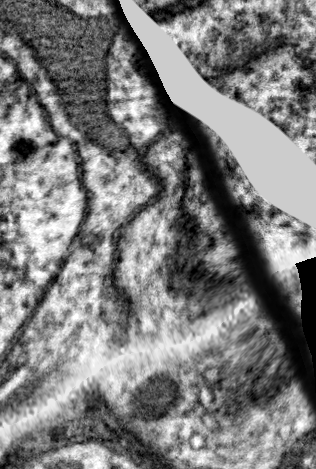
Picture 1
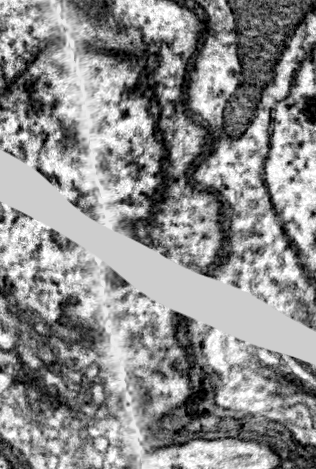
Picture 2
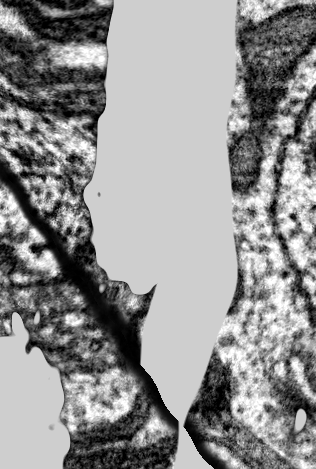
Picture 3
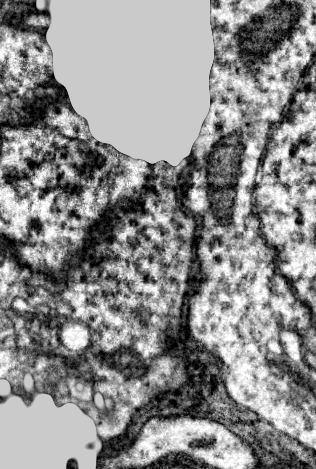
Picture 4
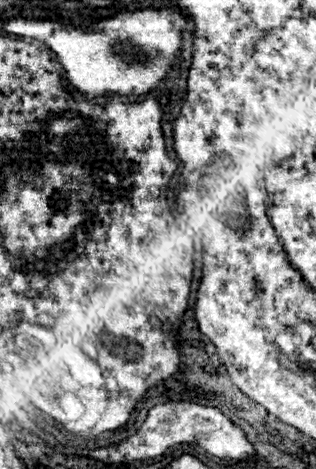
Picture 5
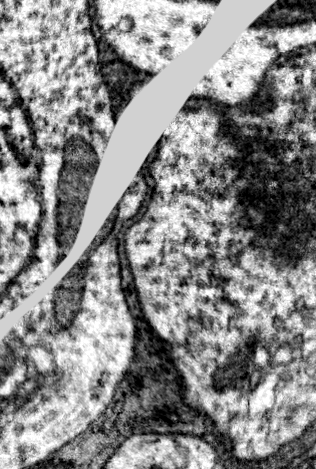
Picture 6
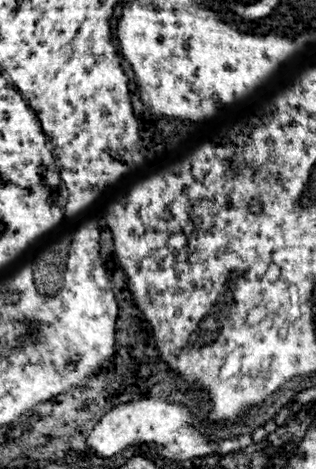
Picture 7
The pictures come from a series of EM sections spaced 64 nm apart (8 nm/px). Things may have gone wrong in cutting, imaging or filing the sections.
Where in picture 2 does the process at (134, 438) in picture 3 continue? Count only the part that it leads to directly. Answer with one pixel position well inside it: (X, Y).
(220, 465)

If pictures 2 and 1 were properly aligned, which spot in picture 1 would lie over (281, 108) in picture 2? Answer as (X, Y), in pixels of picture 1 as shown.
(63, 142)

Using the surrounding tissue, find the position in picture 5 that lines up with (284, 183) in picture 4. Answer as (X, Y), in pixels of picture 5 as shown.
(291, 174)

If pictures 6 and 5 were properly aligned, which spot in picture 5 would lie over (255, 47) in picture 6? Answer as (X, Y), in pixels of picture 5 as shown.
(68, 41)

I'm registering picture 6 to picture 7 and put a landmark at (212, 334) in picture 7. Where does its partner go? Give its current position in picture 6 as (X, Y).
(244, 368)

